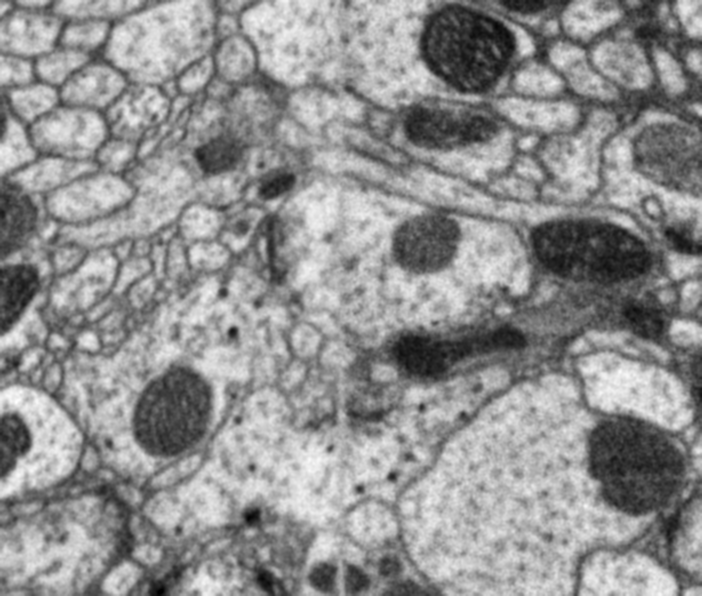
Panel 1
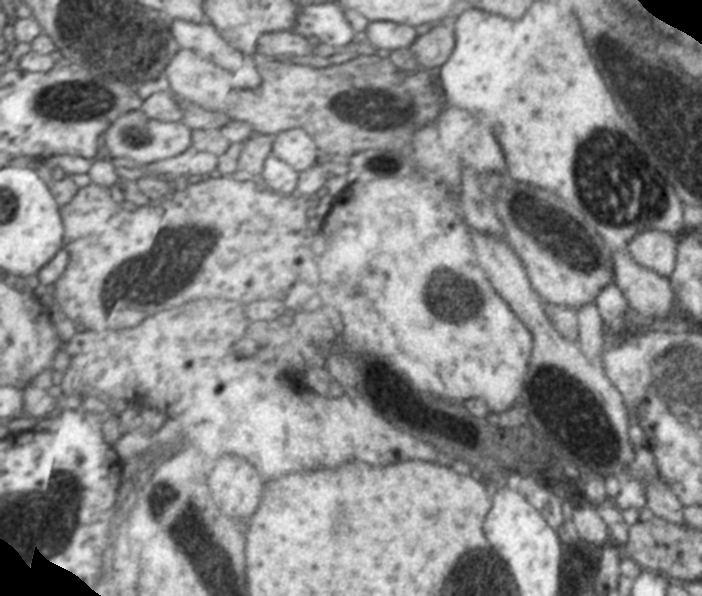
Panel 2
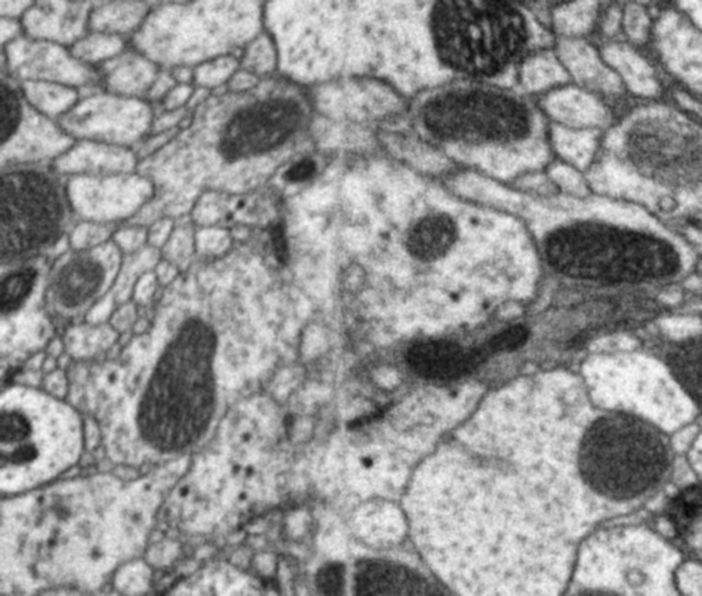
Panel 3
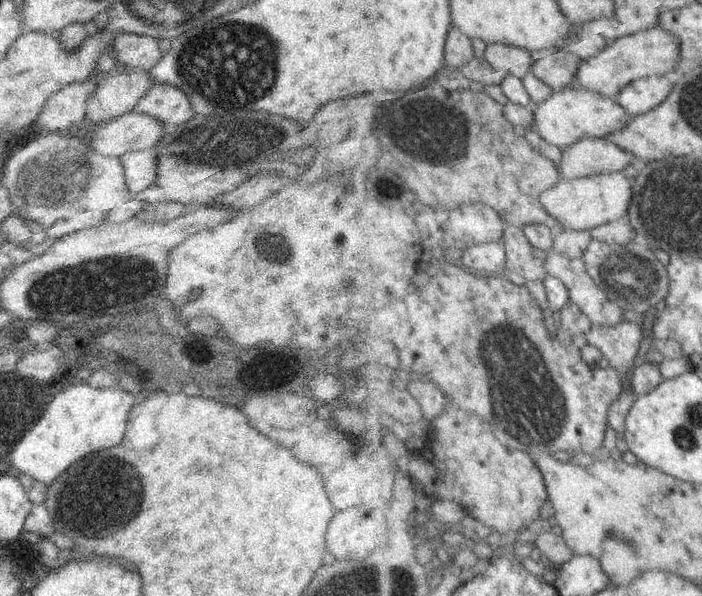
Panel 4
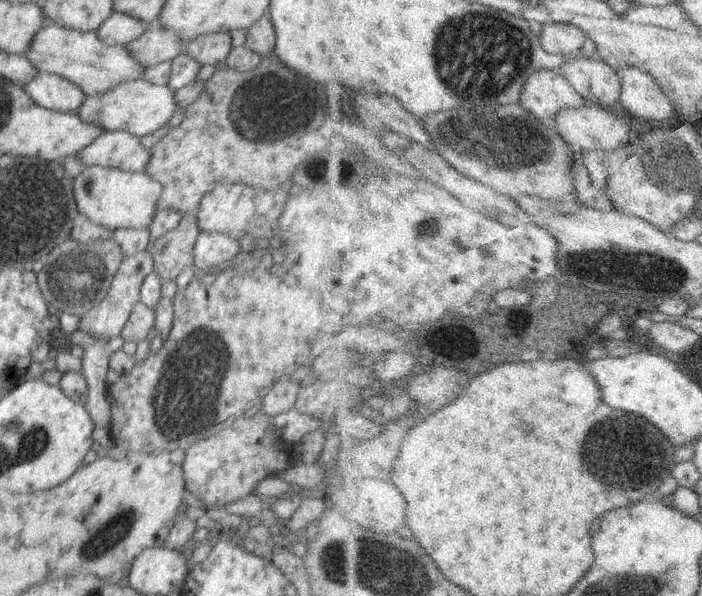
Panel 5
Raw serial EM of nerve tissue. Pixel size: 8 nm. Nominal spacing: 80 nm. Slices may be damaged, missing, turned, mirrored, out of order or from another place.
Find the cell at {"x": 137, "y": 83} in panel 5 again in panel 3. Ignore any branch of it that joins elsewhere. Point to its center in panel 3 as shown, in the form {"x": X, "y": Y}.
{"x": 116, "y": 120}

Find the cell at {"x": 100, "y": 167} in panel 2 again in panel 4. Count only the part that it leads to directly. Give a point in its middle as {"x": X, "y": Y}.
{"x": 618, "y": 344}

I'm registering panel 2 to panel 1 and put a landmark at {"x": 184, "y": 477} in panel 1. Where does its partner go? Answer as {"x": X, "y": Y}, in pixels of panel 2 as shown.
{"x": 117, "y": 330}

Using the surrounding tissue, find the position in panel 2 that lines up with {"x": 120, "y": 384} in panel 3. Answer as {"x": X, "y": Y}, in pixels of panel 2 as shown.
{"x": 119, "y": 237}

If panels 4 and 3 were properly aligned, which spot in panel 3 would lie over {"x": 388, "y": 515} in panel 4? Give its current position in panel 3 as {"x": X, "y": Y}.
{"x": 339, "y": 507}

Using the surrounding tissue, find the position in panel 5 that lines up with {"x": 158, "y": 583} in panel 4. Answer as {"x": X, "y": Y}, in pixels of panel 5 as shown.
{"x": 575, "y": 541}

